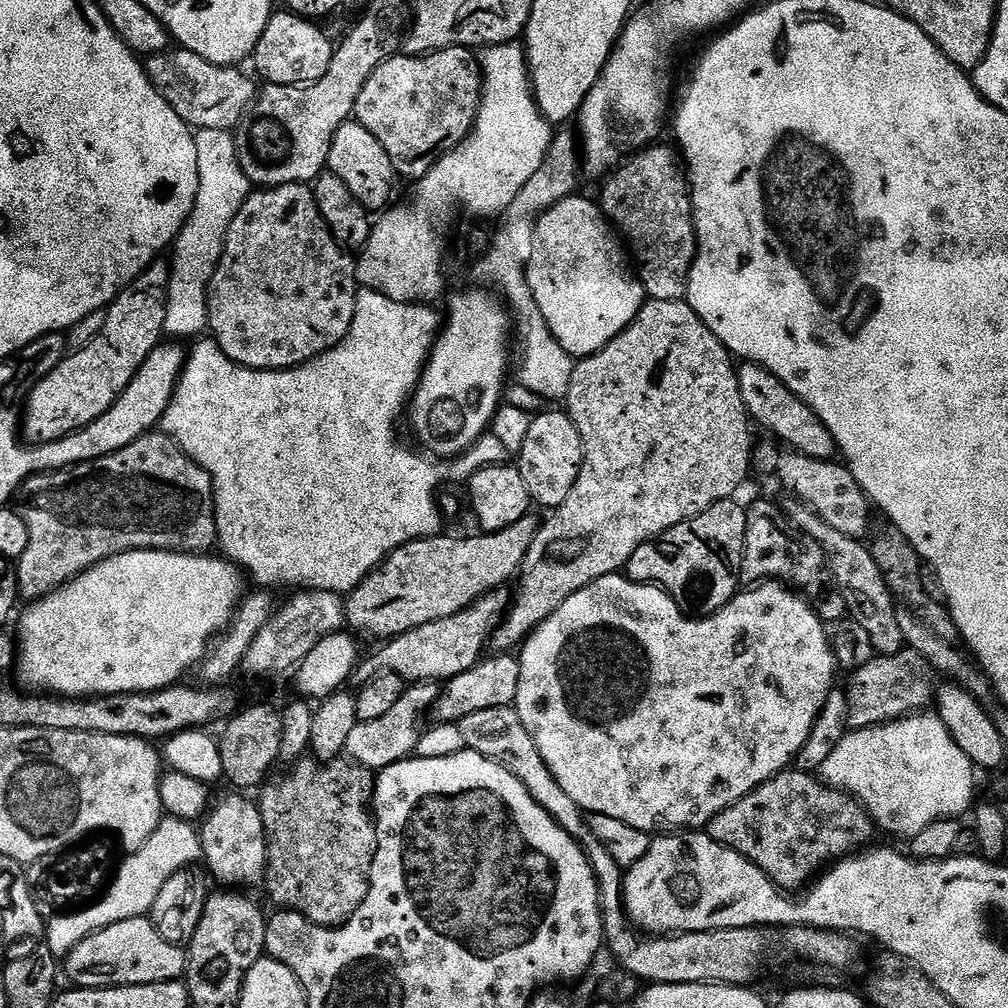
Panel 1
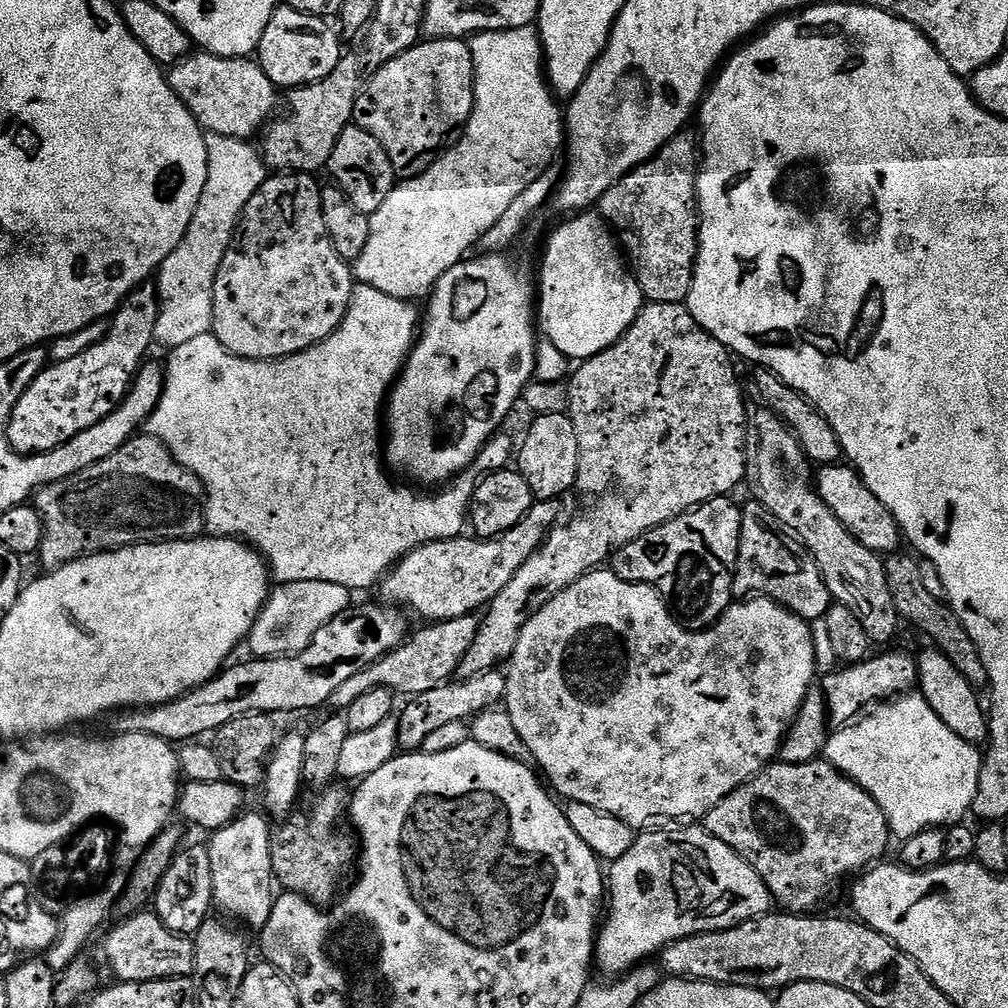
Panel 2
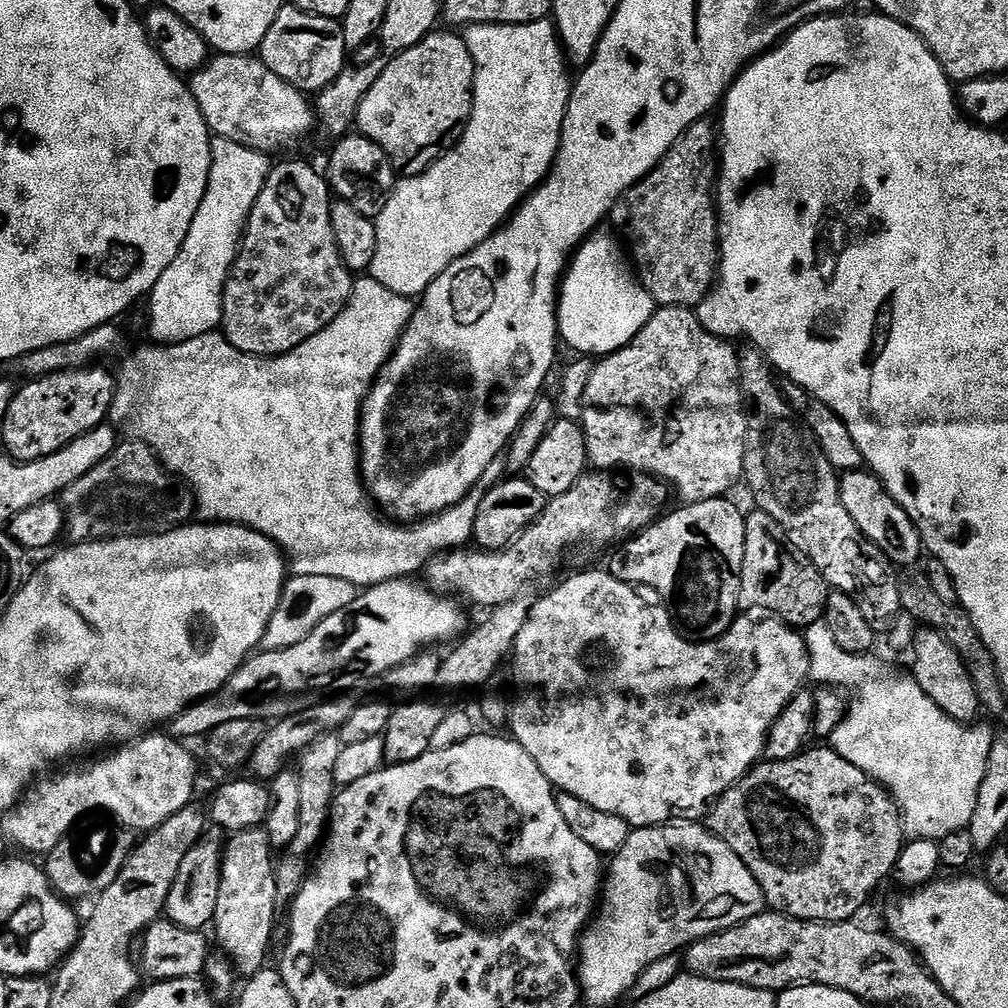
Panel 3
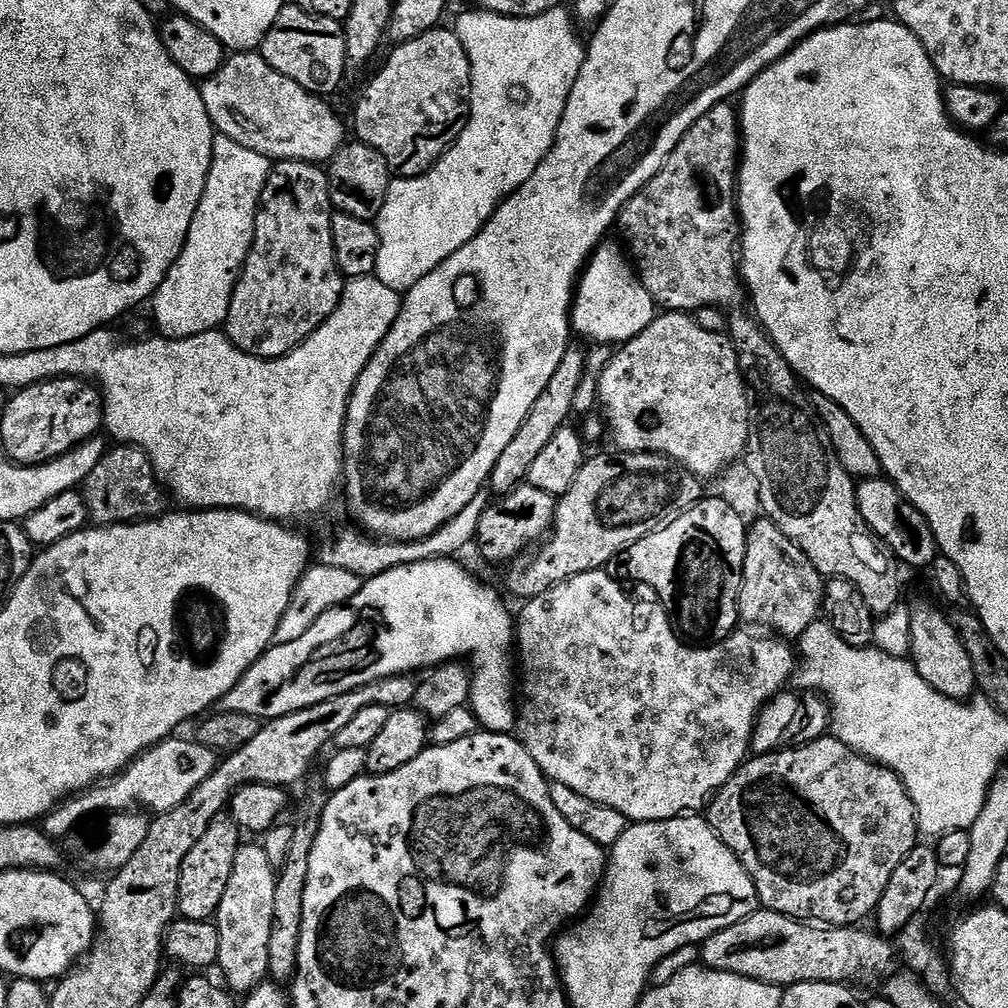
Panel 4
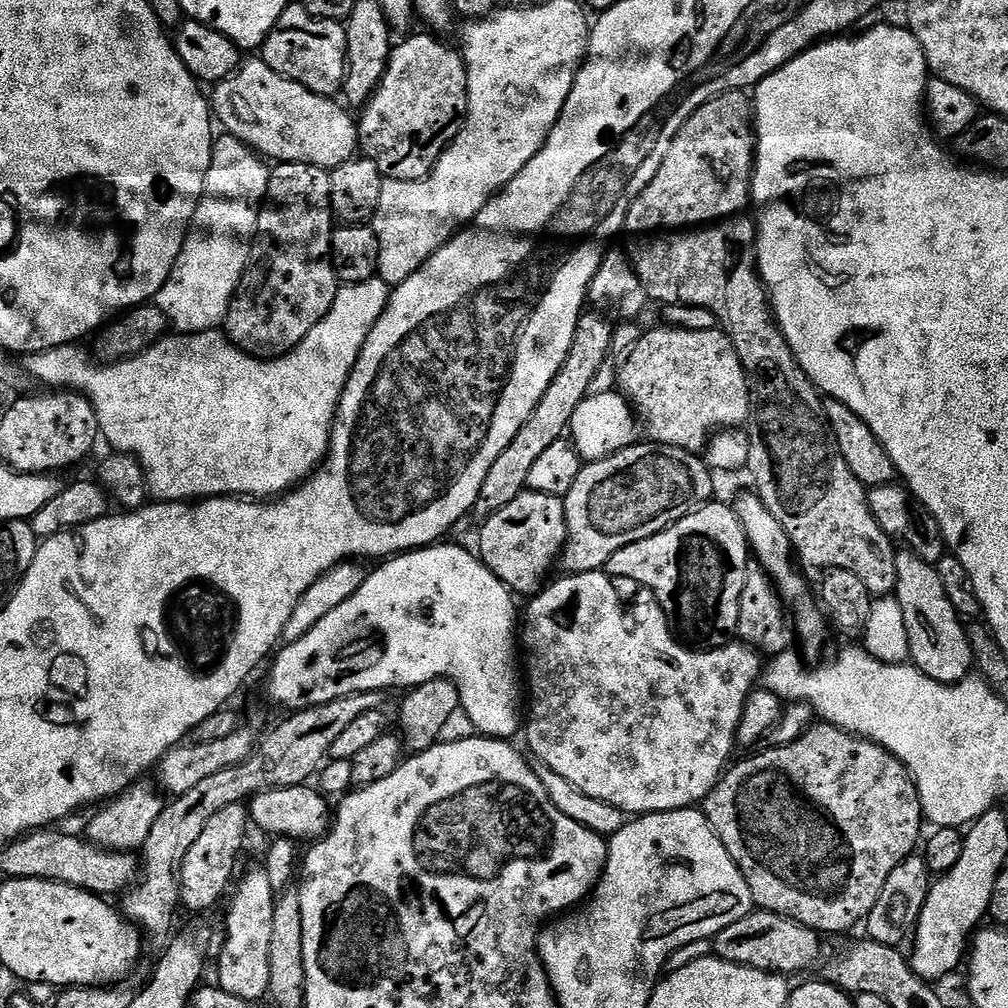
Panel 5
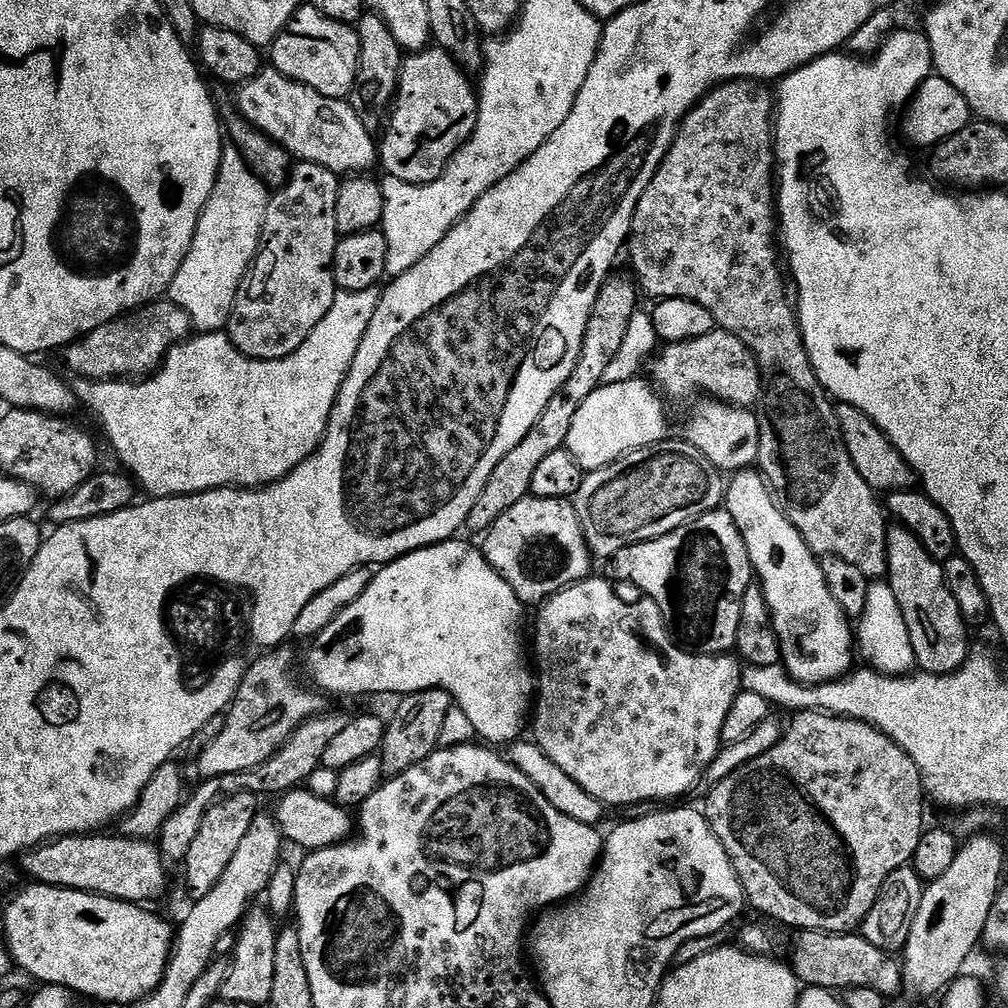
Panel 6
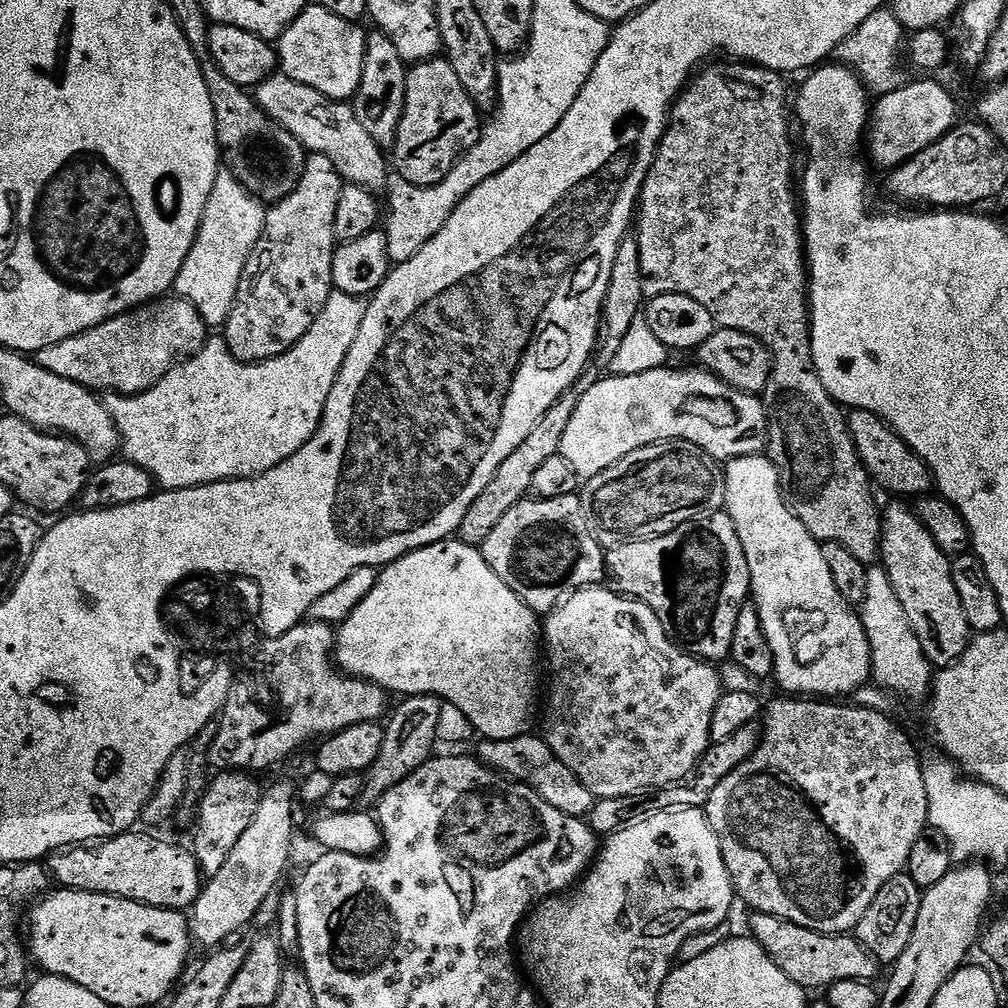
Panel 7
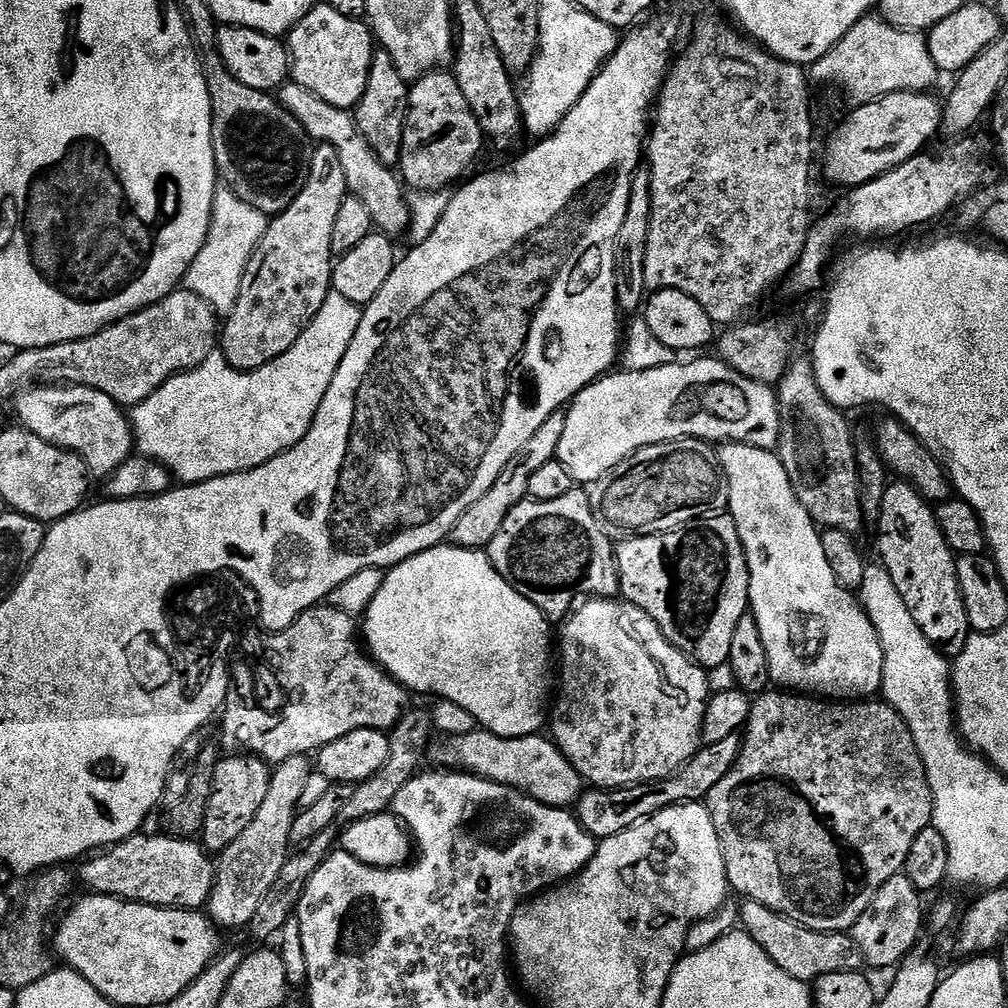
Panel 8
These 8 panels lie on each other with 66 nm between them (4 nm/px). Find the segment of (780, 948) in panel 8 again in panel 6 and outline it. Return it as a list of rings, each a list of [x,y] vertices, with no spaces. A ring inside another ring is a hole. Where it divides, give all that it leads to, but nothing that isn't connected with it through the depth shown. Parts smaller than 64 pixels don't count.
[[[800,930],[795,936],[790,967],[801,985],[829,990],[865,988],[878,990],[878,994],[886,998],[898,995],[900,988],[902,992],[905,987],[901,961],[893,953],[878,950],[878,946],[870,946],[870,942],[866,942],[863,934]]]

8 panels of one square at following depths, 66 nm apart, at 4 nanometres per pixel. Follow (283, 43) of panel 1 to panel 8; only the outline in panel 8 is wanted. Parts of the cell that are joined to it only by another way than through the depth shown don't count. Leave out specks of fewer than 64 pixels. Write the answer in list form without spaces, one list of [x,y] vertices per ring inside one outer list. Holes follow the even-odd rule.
[[[320,2],[287,33],[286,43],[290,76],[295,84],[310,94],[318,94],[330,106],[355,109],[362,94],[366,94],[366,78],[370,78],[374,51],[372,29],[363,19],[338,14],[338,10]]]

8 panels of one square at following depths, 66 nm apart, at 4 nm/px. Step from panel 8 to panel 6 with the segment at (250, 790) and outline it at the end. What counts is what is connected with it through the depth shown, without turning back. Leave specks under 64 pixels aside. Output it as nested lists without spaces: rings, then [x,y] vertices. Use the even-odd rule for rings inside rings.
[[[240,792],[225,795],[217,799],[205,814],[201,828],[182,861],[184,876],[188,879],[188,888],[193,892],[193,897],[199,898],[210,894],[210,890],[218,886],[218,878],[222,878],[226,866],[230,866],[230,861],[234,859],[234,853],[242,843],[242,838],[246,838],[246,830],[250,830],[254,818],[258,815],[256,802],[258,802],[258,796],[254,793]]]

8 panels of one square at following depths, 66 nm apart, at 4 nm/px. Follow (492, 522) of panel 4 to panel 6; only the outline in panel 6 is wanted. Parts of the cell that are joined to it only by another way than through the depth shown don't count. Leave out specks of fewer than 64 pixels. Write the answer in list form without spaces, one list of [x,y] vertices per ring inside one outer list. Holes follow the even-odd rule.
[[[529,494],[522,502],[518,502],[518,506],[510,506],[510,510],[506,510],[506,514],[502,514],[502,518],[498,518],[498,522],[494,522],[494,526],[488,529],[483,540],[482,551],[489,566],[512,587],[516,597],[525,606],[539,606],[564,588],[593,575],[592,551],[588,548],[584,531],[578,522],[575,503],[567,499],[551,500]]]

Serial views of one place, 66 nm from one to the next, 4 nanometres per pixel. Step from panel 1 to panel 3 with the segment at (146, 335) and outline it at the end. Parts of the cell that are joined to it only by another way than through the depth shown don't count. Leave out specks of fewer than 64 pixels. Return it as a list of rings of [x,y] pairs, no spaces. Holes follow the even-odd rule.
[[[100,366],[67,368],[64,372],[51,372],[48,376],[37,376],[27,381],[24,389],[13,395],[6,414],[2,417],[4,424],[4,440],[2,447],[7,450],[13,460],[29,464],[35,460],[46,458],[58,450],[62,450],[74,438],[94,430],[108,420],[108,412],[112,409],[112,399],[116,393],[116,377]]]

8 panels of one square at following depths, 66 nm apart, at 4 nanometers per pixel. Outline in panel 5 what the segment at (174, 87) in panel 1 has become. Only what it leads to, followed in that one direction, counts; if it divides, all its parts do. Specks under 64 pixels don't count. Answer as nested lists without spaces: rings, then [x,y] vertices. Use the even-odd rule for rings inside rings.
[[[263,58],[245,59],[231,76],[221,80],[210,92],[210,107],[219,127],[221,124],[224,127],[221,129],[227,135],[238,138],[253,152],[269,161],[281,164],[309,164],[329,170],[353,159],[360,143],[357,121],[347,112],[349,109],[343,103],[340,105],[335,104],[336,102],[333,97],[314,94],[306,90],[306,86],[288,80],[281,72],[270,70]]]

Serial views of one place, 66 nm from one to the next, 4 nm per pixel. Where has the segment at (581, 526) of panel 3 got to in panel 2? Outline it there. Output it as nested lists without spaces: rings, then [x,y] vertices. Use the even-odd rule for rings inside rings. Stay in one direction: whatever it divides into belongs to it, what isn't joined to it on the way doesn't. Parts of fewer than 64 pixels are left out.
[[[548,502],[533,503],[532,509],[524,515],[522,522],[518,522],[518,526],[492,540],[467,540],[467,535],[461,534],[453,540],[423,544],[396,564],[384,577],[378,592],[385,596],[383,599],[389,605],[413,608],[428,622],[453,620],[475,613],[475,608],[483,609],[488,605],[538,551],[549,527],[551,507],[553,505]]]

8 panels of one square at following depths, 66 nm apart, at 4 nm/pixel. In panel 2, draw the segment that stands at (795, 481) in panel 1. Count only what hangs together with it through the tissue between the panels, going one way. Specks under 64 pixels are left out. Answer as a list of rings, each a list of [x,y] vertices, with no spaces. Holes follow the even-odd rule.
[[[824,466],[818,472],[818,491],[834,514],[860,544],[877,554],[896,554],[901,551],[902,533],[900,523],[892,511],[872,492],[867,482],[855,467]]]

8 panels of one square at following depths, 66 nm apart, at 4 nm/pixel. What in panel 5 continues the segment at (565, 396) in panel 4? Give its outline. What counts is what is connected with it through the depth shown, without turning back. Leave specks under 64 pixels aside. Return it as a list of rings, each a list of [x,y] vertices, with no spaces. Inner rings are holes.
[[[599,311],[590,312],[581,315],[570,354],[566,354],[566,362],[562,362],[562,370],[558,370],[554,382],[546,386],[546,394],[542,394],[538,406],[532,411],[530,418],[526,418],[522,430],[518,430],[514,442],[510,442],[510,446],[506,446],[506,450],[498,454],[494,466],[490,466],[490,474],[486,474],[482,490],[478,490],[474,509],[477,521],[488,520],[498,514],[502,506],[507,506],[509,502],[514,502],[514,498],[523,494],[528,488],[530,470],[533,469],[534,462],[537,462],[550,446],[565,439],[566,433],[571,429],[574,410],[578,410],[578,406],[582,406],[582,402],[588,397],[595,374],[612,351],[613,322],[599,316],[604,315]]]

